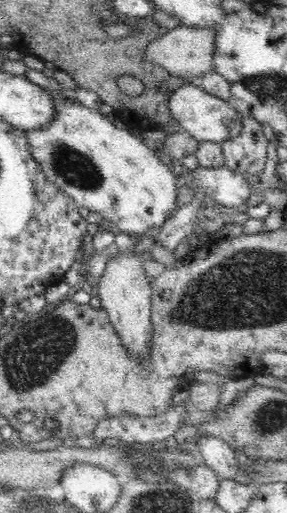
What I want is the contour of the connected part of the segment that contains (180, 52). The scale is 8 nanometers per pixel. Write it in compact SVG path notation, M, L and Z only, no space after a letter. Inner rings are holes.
M180 25L146 46L146 60L164 68L170 76L184 78L187 81L214 71L214 51L216 51L214 42L216 42L216 30Z

